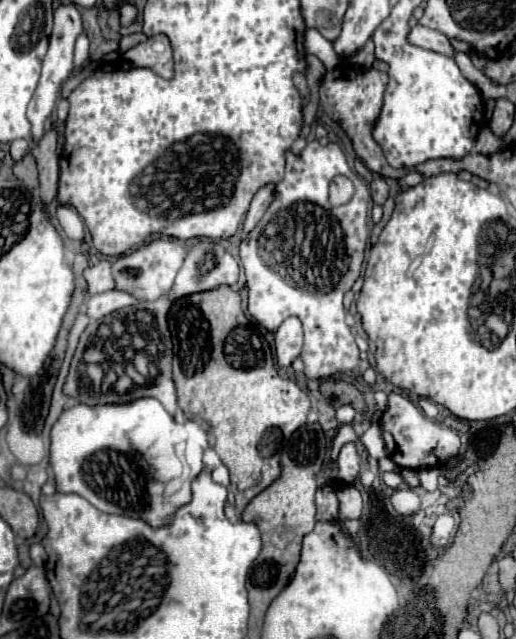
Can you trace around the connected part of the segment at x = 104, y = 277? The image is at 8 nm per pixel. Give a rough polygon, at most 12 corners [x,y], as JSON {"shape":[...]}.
{"shape":[[108,260],[88,266],[88,294],[114,290]]}

